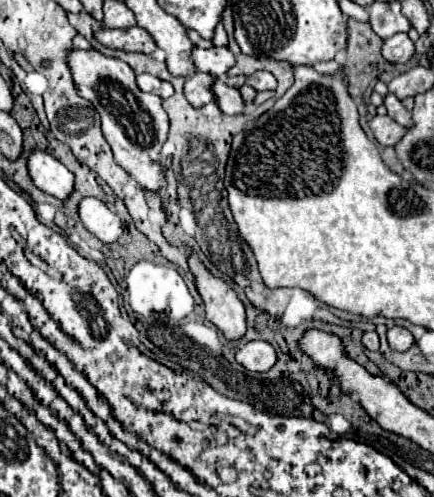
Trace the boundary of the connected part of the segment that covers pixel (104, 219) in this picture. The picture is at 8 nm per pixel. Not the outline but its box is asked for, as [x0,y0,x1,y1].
[79,197,123,243]

